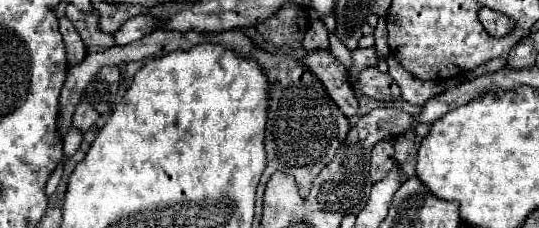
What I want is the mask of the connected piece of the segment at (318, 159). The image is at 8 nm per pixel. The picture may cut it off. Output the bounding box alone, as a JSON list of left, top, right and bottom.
[227,29,349,203]

